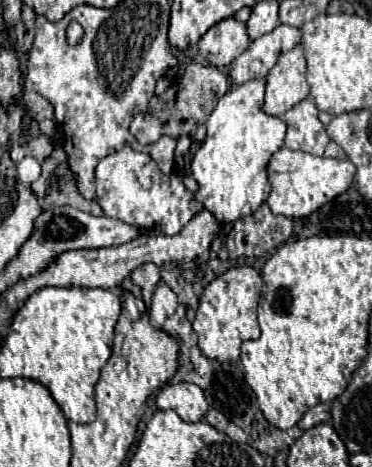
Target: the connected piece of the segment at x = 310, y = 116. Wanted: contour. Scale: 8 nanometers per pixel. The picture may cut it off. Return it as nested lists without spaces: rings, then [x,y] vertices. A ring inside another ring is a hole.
[[[303,99],[301,103],[297,103],[281,119],[287,123],[285,147],[301,149],[311,155],[323,155],[329,137],[323,123],[317,119],[317,107],[311,99]]]

